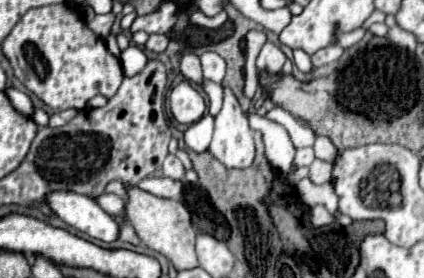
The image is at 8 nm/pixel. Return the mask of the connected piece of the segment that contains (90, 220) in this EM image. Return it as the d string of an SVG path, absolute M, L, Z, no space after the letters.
M54 191L48 195L46 203L50 209L74 229L90 235L92 239L112 243L120 235L120 225L108 215L96 199L88 195L78 195L72 191Z

